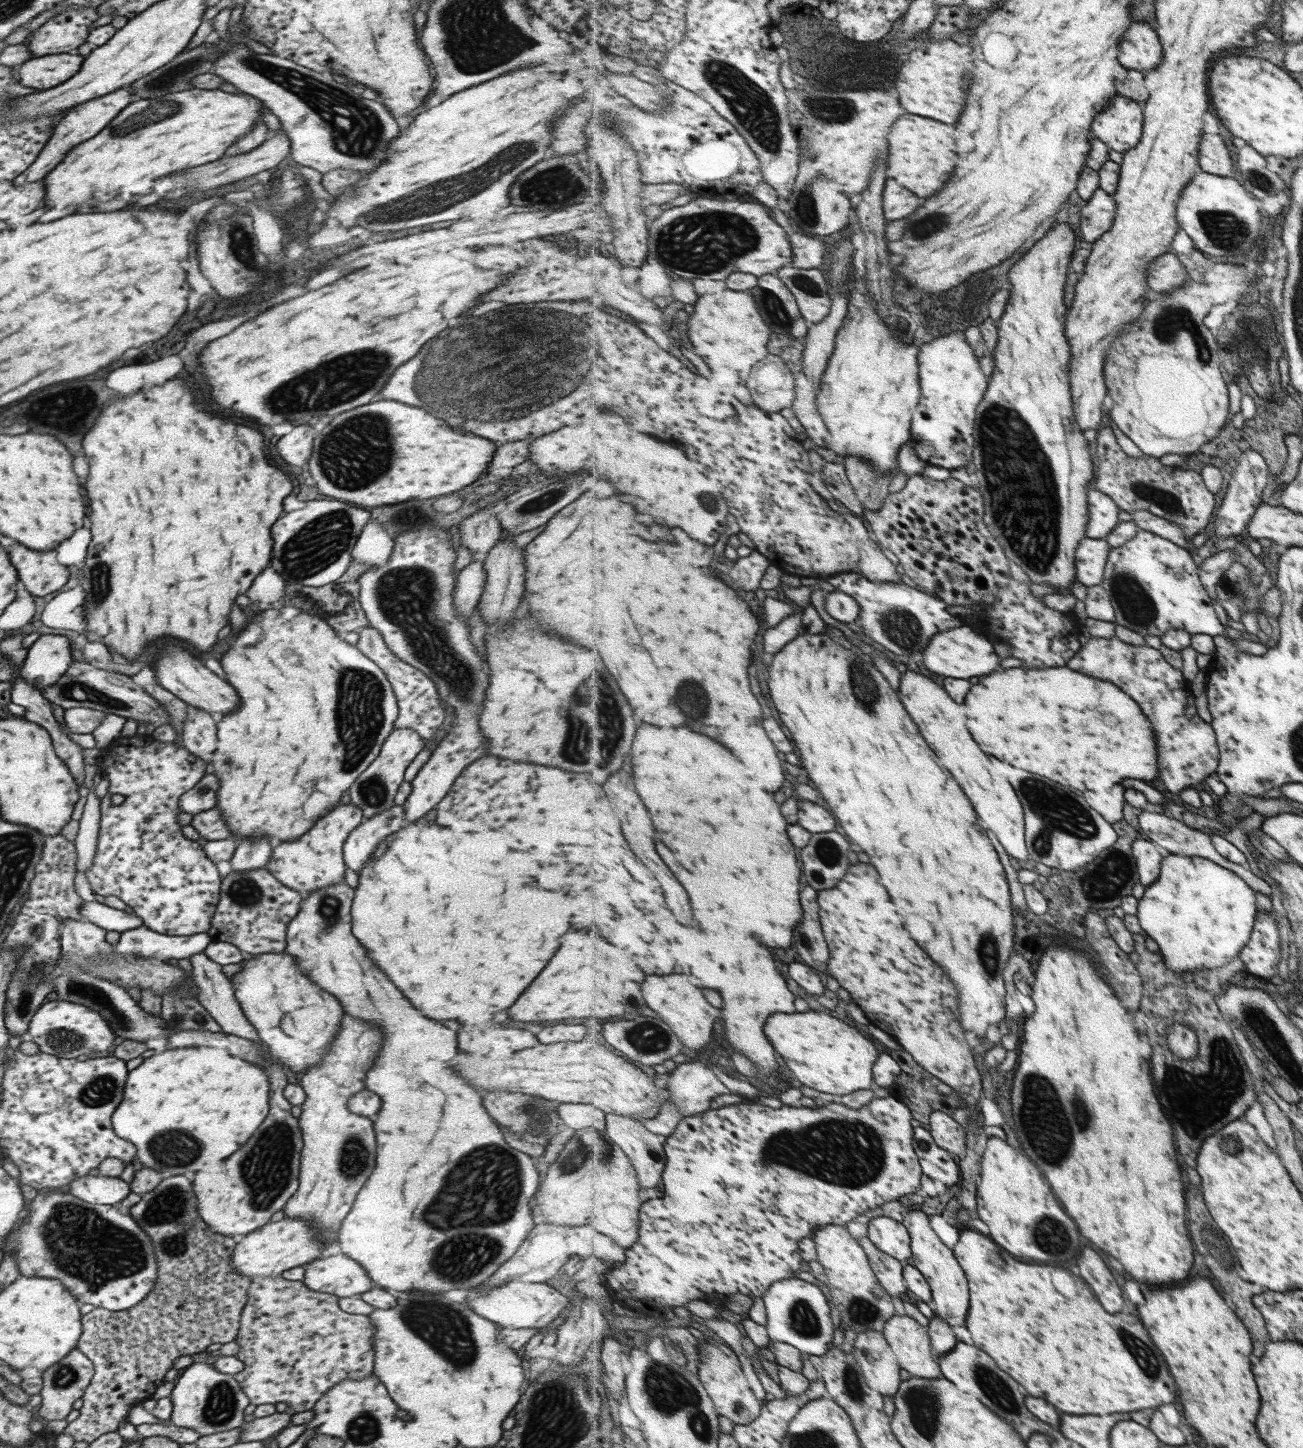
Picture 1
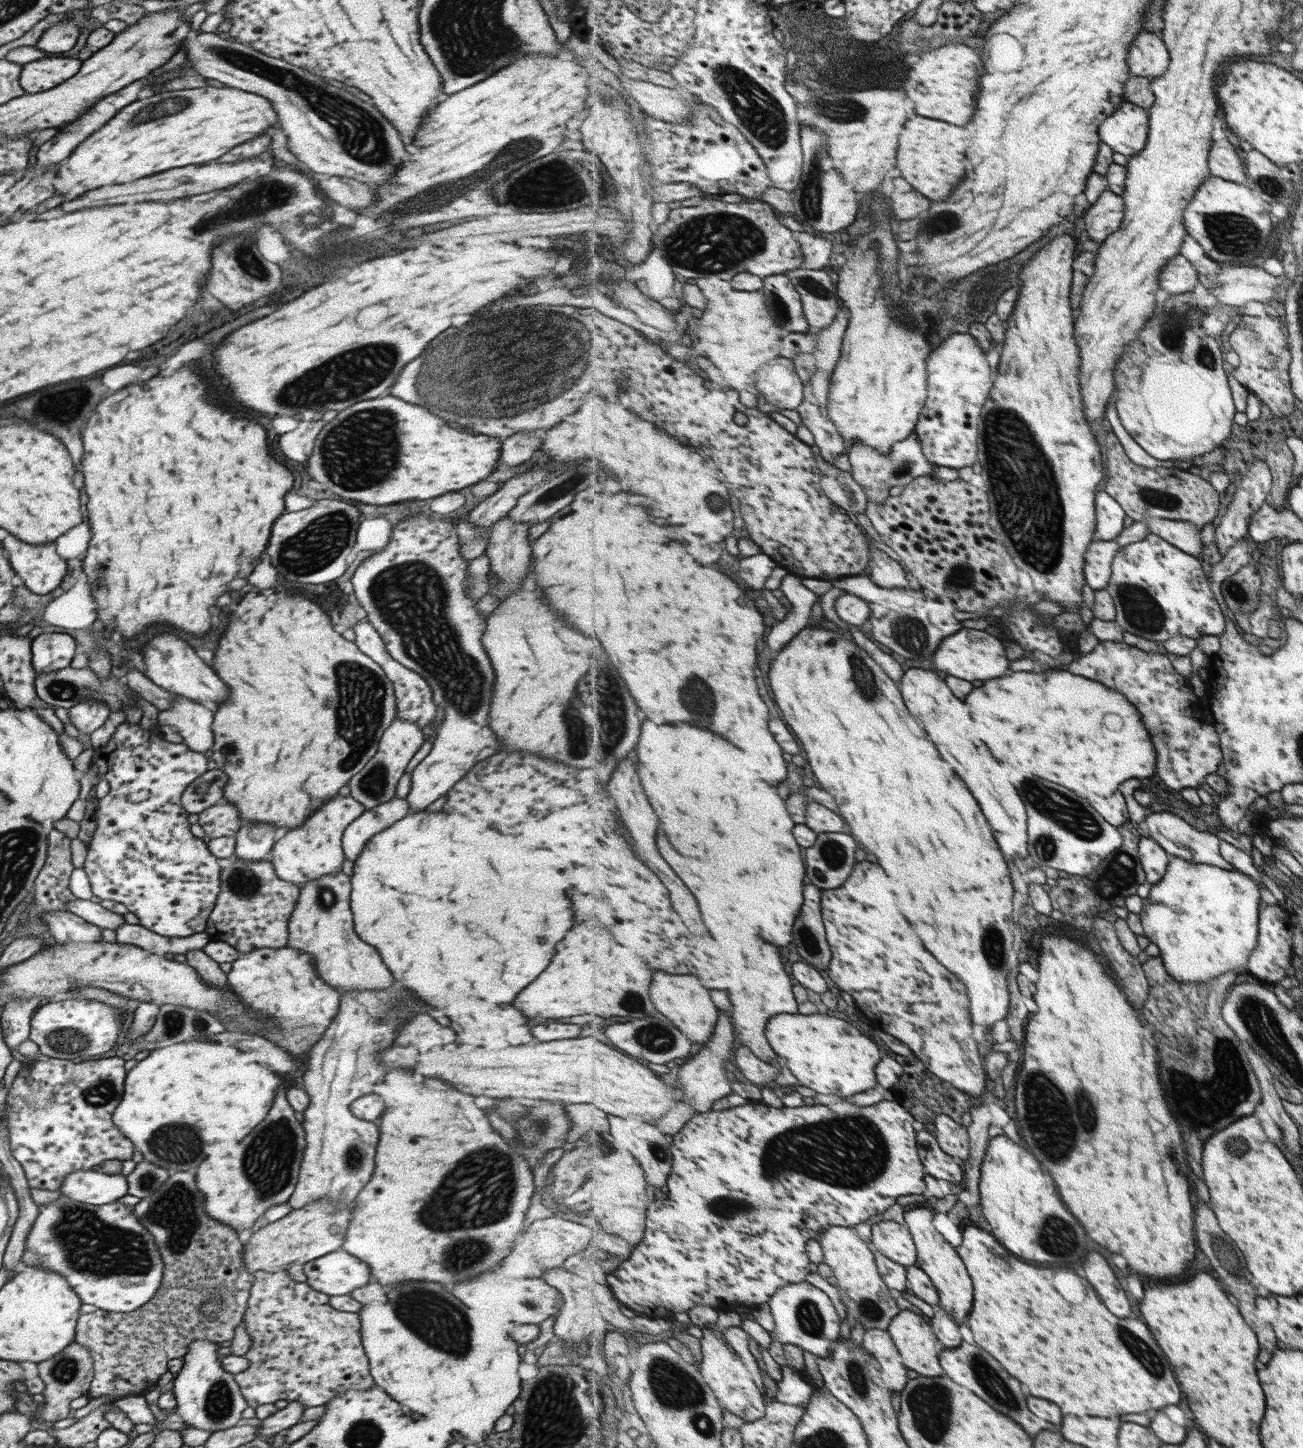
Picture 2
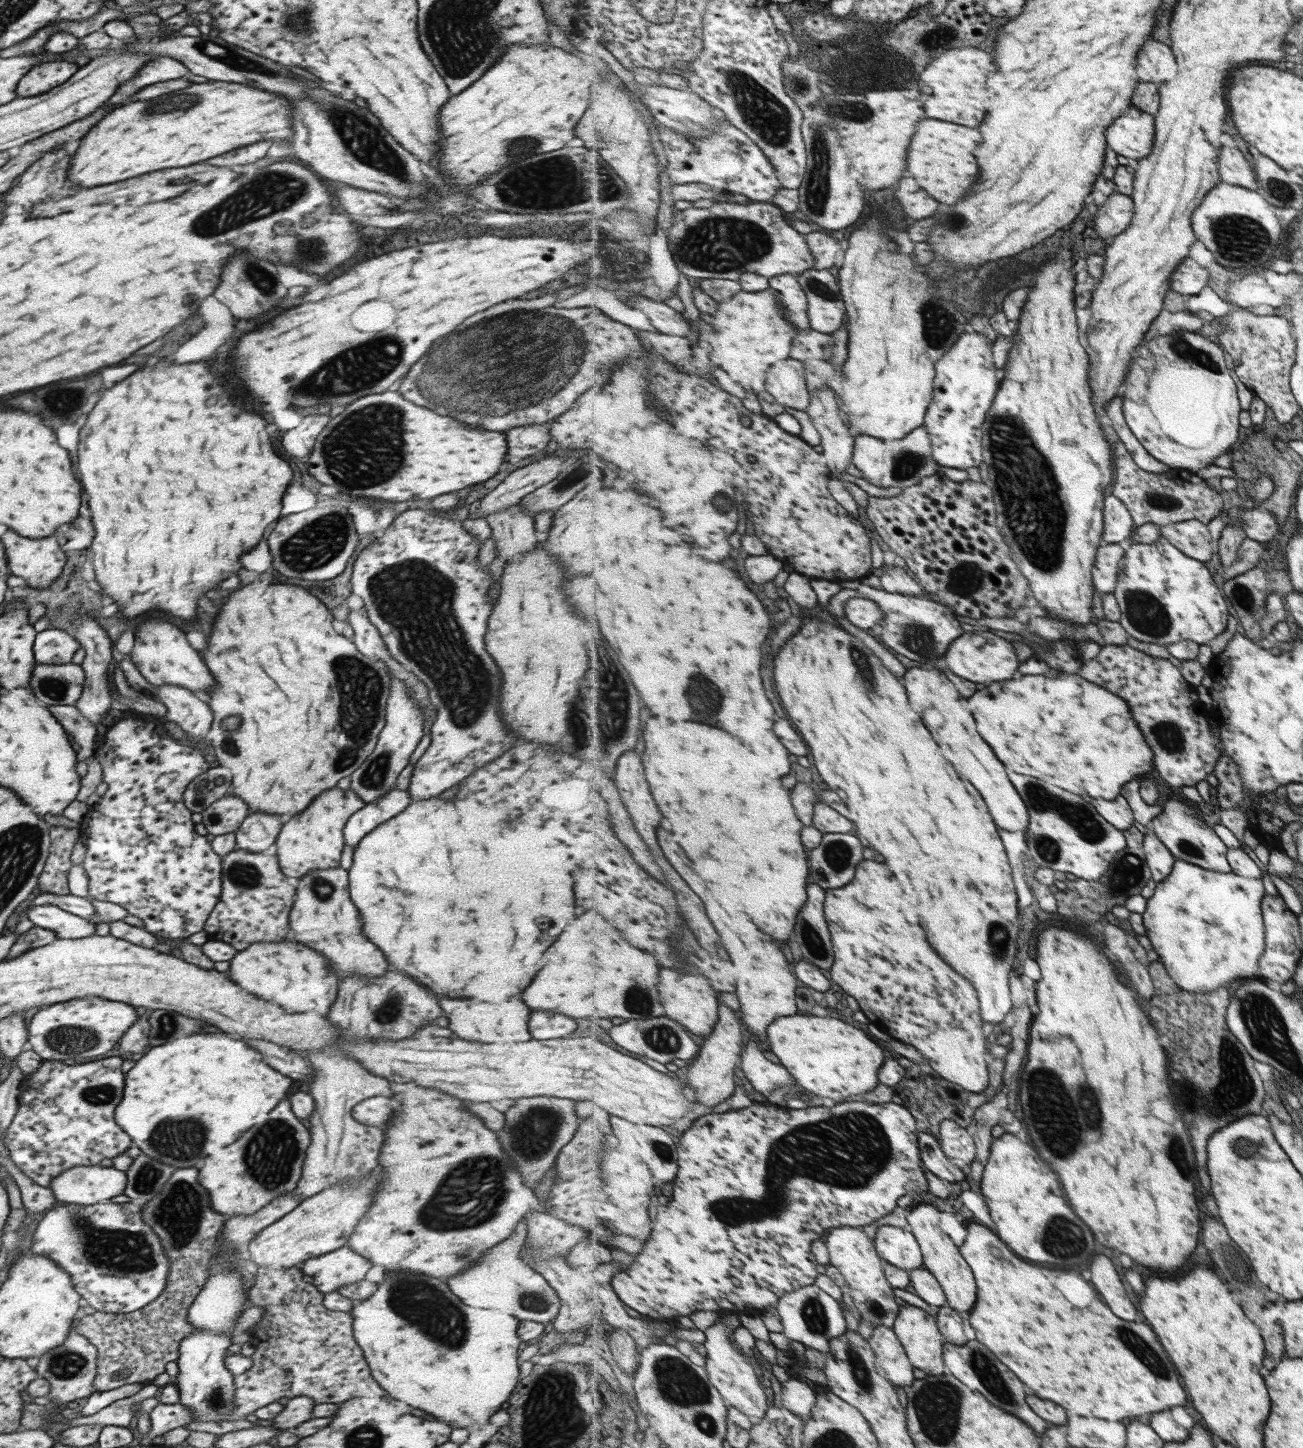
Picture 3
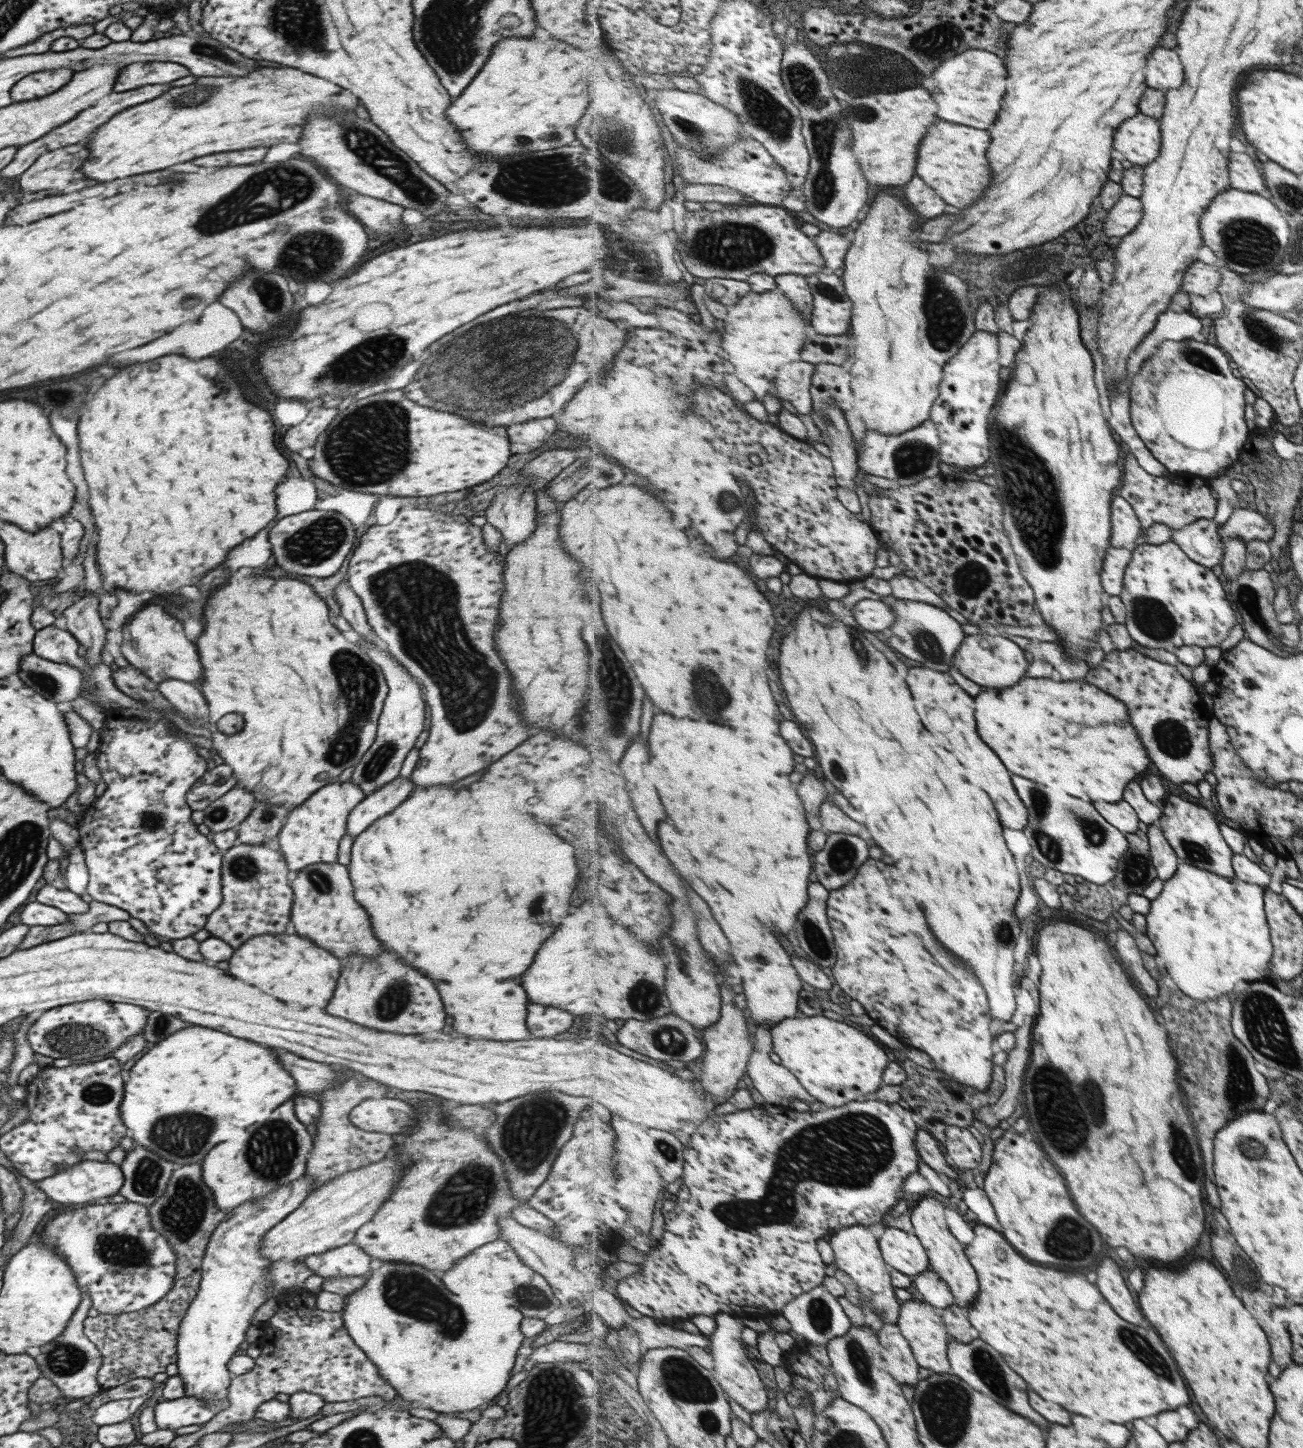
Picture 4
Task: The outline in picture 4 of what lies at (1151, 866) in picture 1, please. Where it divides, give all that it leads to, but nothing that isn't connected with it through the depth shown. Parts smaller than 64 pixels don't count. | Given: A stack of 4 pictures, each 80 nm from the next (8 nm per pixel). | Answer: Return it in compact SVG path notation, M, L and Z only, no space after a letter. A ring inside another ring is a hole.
M1153 824L1149 826L1148 835L1153 864L1158 871L1158 877L1167 881L1175 876L1181 864L1179 855L1175 852L1173 845L1167 840L1161 825Z

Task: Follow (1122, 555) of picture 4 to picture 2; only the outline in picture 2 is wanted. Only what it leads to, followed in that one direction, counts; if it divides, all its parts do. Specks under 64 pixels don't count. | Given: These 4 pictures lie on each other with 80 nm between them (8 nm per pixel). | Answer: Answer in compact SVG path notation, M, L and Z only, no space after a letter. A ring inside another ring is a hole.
M1117 541L1092 542L1088 554L1086 554L1086 579L1093 590L1107 589L1112 580L1114 560L1120 552L1120 544Z

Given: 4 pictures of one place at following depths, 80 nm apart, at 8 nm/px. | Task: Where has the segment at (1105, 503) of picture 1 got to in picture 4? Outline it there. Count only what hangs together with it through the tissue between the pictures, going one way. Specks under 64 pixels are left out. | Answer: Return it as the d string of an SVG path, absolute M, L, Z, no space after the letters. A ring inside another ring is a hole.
M1121 495L1114 498L1112 522L1112 546L1135 550L1143 539L1145 529L1134 506Z

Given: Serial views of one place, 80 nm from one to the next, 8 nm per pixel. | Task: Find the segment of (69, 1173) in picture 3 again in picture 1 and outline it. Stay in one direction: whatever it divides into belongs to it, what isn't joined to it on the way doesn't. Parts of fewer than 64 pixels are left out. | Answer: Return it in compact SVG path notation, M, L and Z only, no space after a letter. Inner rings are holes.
M89 1175L68 1182L68 1193L83 1202L113 1206L130 1192L128 1184L119 1177Z

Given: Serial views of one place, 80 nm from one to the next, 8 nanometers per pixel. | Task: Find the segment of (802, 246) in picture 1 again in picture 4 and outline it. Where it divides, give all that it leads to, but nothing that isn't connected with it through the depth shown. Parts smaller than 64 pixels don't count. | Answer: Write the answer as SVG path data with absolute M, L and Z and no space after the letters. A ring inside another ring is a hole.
M822 231L813 237L817 243L818 250L821 250L825 258L825 266L828 271L845 267L845 257L851 249L853 238L850 231Z

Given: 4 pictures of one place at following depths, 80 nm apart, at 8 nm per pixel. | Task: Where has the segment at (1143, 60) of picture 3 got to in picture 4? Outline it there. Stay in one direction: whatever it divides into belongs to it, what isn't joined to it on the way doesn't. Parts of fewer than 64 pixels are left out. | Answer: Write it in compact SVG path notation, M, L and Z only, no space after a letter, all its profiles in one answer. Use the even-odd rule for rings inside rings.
M1157 48L1153 54L1153 62L1149 62L1149 74L1146 78L1151 88L1181 88L1186 82L1186 70L1176 50Z

